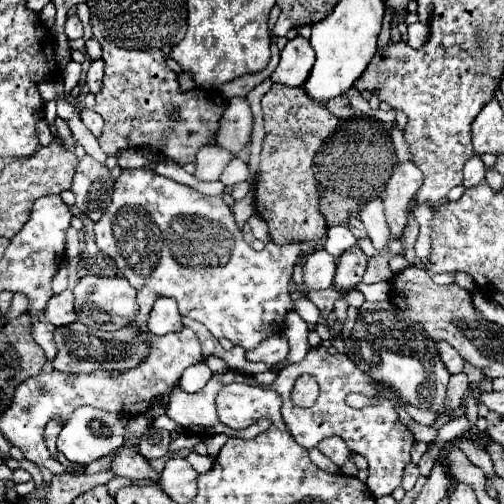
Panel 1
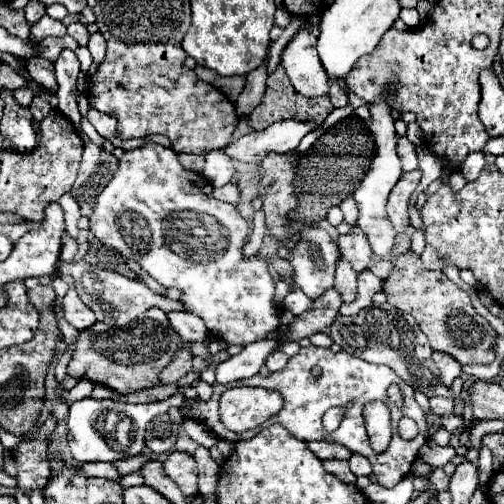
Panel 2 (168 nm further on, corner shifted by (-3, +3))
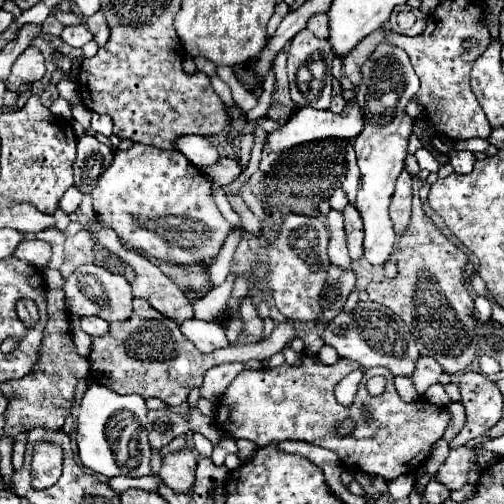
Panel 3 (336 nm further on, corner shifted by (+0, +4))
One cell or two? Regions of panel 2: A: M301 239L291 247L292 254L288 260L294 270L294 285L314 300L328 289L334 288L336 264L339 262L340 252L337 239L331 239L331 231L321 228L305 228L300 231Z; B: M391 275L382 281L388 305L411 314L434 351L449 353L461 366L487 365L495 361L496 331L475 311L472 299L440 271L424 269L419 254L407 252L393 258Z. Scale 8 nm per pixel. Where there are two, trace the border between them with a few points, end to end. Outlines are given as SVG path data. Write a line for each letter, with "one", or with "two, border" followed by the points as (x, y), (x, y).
A: one
B: one

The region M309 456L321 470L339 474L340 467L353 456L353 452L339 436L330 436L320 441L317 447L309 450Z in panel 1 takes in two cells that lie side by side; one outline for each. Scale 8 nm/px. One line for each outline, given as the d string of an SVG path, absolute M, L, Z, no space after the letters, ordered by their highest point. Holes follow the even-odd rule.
M330 436L320 441L317 447L324 456L330 458L339 467L344 466L353 456L353 452L339 436Z
M318 447L309 450L309 456L314 464L326 472L331 472L332 474L339 474L340 467L334 464L330 458L327 458L318 450Z

